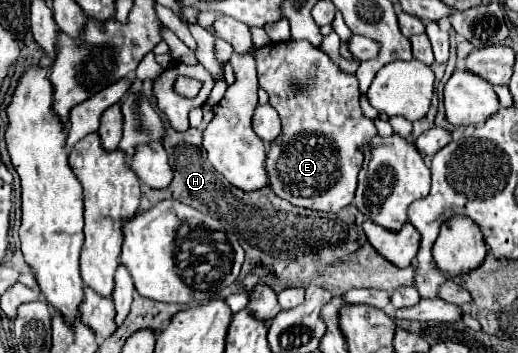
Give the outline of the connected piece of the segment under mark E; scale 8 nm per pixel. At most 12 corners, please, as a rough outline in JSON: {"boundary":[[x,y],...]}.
{"boundary":[[321,48],[255,50],[283,132],[269,188],[293,206],[353,202],[375,136],[357,78]]}

